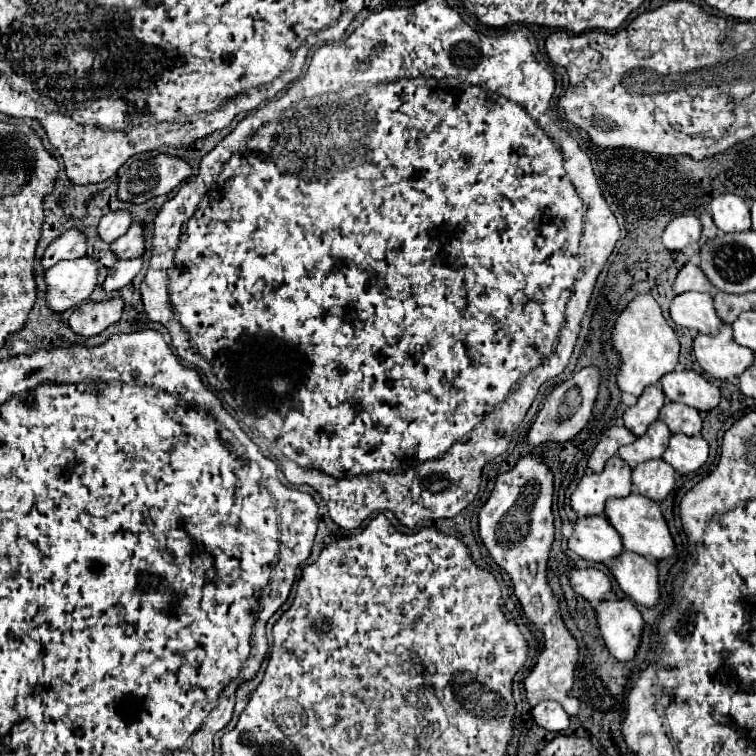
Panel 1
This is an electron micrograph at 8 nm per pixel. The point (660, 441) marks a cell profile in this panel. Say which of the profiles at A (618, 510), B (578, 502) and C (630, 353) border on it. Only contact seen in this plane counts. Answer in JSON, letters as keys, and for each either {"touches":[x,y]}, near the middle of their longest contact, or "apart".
{"A":"apart","B":{"touches":[624,461]},"C":"apart"}

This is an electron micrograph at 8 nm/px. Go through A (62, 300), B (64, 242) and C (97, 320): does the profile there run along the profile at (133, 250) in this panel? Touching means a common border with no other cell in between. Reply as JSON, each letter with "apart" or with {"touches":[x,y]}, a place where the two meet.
{"A":"apart","B":"apart","C":"apart"}

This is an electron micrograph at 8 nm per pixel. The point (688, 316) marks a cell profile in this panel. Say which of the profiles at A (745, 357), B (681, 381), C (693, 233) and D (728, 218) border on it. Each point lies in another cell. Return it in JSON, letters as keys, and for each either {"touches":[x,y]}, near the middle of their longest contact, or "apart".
{"A":{"touches":[711,335]},"B":"apart","C":"apart","D":"apart"}

